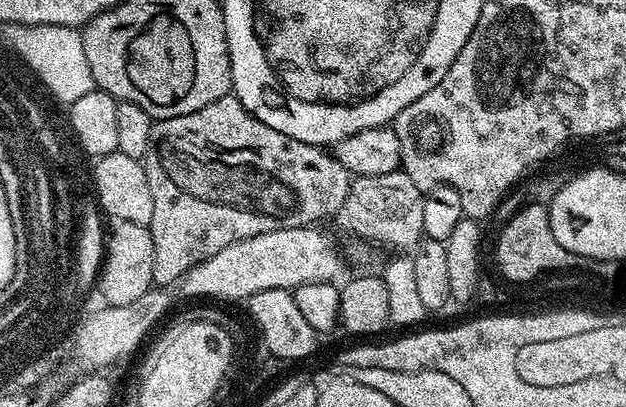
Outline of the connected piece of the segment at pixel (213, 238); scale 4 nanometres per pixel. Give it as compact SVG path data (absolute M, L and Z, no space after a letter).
M229 94L218 98L218 102L210 102L210 106L202 106L202 110L194 110L194 114L182 114L178 118L166 118L153 123L150 134L150 146L143 158L146 170L146 182L150 182L150 198L154 198L154 218L147 224L150 234L154 238L154 274L153 281L160 286L172 286L180 281L194 266L198 266L206 258L218 254L218 250L226 250L239 240L254 238L258 234L266 234L270 230L286 230L287 228L306 228L319 225L319 220L328 220L331 216L339 217L344 210L344 203L350 194L353 182L352 173L336 160L331 151L315 144L298 142L298 138L290 138L290 134L281 134L280 131L266 126L266 122L258 122L242 106L242 102L235 95Z

